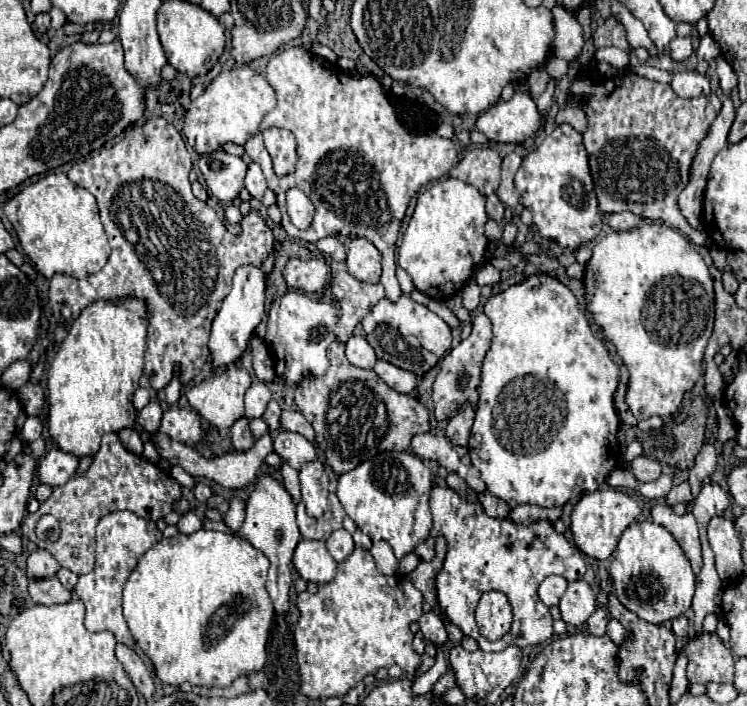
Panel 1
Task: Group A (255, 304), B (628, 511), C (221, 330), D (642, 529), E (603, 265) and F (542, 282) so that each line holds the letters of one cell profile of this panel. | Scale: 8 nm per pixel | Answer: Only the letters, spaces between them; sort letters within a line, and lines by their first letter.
A C
B
D
E
F

